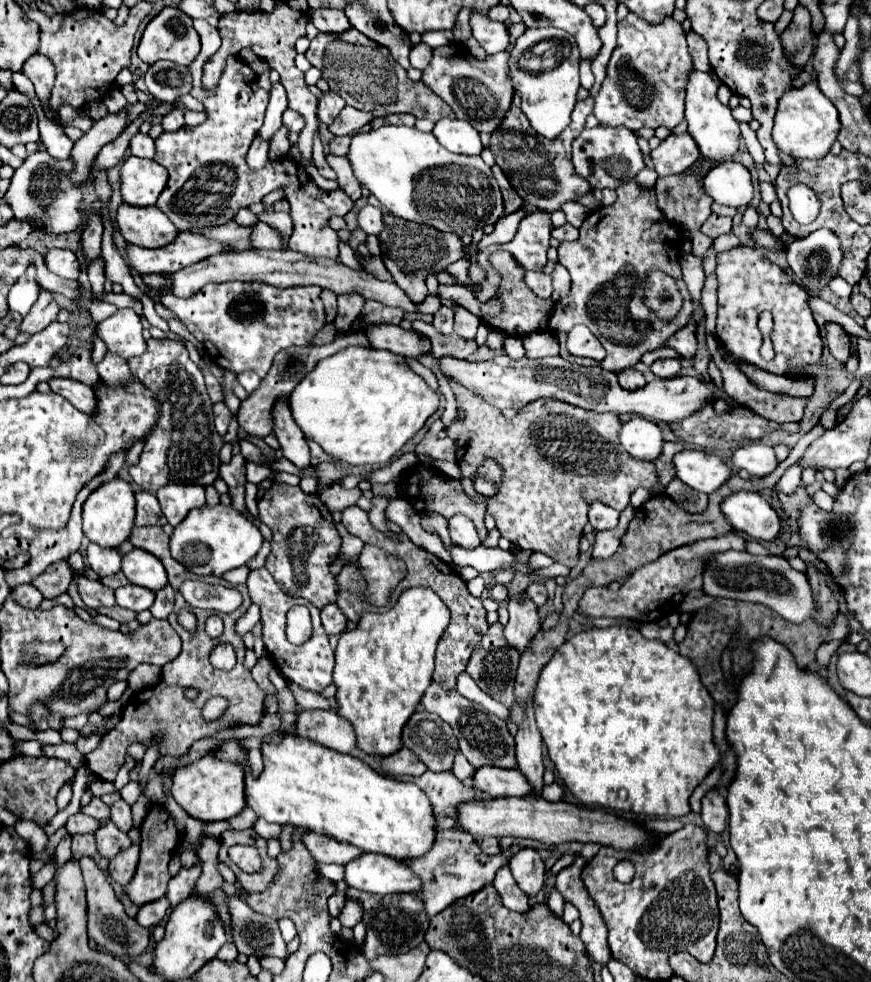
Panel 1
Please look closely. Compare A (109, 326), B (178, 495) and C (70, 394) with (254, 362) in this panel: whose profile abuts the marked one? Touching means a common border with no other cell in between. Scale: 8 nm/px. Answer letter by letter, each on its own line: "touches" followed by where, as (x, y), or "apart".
A: apart
B: apart
C: apart

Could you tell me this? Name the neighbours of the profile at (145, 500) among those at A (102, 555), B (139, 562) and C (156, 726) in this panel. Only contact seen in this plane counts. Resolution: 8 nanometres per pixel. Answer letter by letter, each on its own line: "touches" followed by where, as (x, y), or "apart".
A: apart
B: apart
C: touches (148, 525)

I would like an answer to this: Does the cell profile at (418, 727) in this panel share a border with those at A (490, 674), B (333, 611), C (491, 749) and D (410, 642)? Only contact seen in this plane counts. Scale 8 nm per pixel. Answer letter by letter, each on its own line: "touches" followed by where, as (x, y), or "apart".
A: apart
B: apart
C: touches (448, 724)
D: touches (403, 728)

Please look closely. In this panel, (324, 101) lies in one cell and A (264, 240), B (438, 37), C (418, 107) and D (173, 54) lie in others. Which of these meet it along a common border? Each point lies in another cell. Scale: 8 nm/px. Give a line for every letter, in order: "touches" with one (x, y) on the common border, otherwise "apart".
A: apart
B: apart
C: touches (339, 95)
D: apart

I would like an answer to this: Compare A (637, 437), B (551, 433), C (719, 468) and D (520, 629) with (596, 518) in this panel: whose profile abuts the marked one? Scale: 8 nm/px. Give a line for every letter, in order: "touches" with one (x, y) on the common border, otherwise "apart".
A: apart
B: touches (603, 503)
C: apart
D: apart

